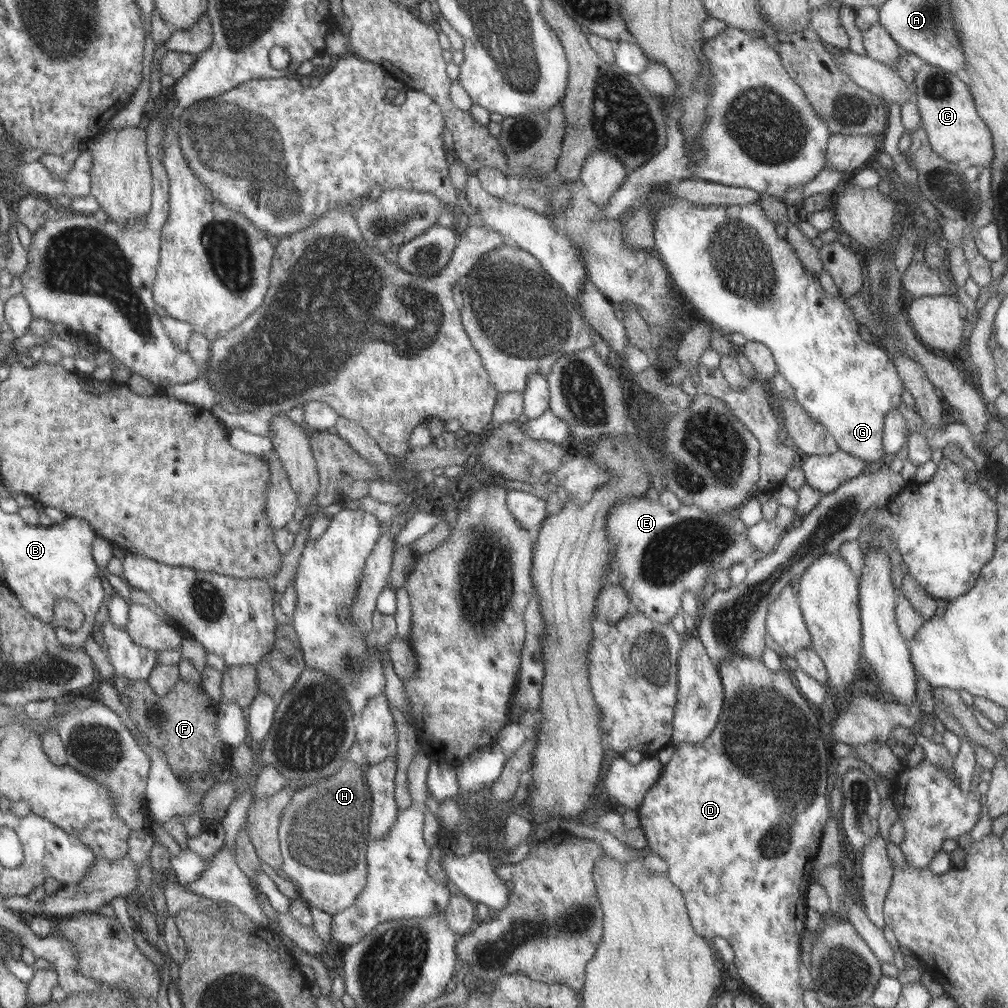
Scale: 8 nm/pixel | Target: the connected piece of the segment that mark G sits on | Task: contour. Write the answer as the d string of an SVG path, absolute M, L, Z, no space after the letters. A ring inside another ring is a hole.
M668 183L655 184L645 196L637 200L628 210L634 212L639 209L640 201L647 198L653 204L654 211L654 252L658 253L658 258L666 263L666 268L670 271L670 278L674 279L674 284L685 296L686 301L696 311L698 319L704 319L713 323L714 328L722 330L725 334L739 332L747 341L754 341L767 346L773 354L778 371L794 388L794 398L798 401L806 412L820 424L823 424L833 439L837 442L840 450L847 452L856 458L861 458L864 462L869 462L870 468L876 467L885 461L885 450L883 447L883 426L885 416L891 410L898 408L901 400L903 382L896 371L892 356L872 339L871 343L866 343L860 338L860 321L855 319L854 313L845 303L846 298L828 297L826 291L820 287L819 279L810 274L804 265L798 260L792 245L787 240L782 240L776 234L776 224L770 222L759 204L734 204L732 206L722 205L702 205L698 206L682 197L671 197L665 195L663 188Z

